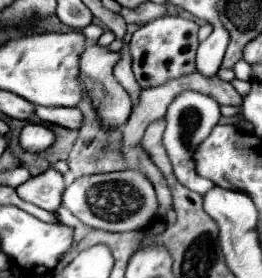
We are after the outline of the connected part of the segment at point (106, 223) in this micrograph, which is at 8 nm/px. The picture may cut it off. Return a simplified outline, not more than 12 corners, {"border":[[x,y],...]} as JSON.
{"border":[[138,170],[76,178],[62,204],[86,226],[142,230],[158,200]]}

